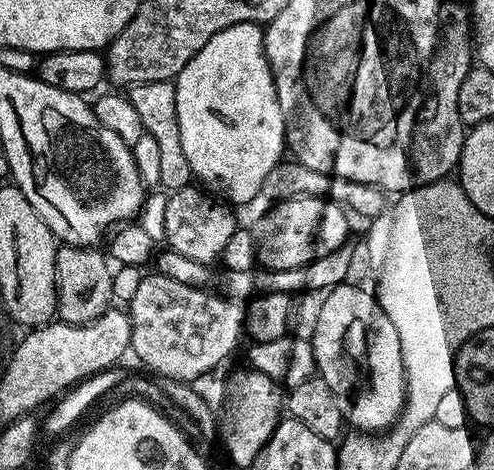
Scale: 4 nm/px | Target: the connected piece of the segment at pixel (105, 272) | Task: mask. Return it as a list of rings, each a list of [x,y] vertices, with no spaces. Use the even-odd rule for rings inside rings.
[[[61,245],[56,251],[56,318],[66,324],[85,326],[90,320],[102,316],[114,302],[113,273],[103,249]]]

